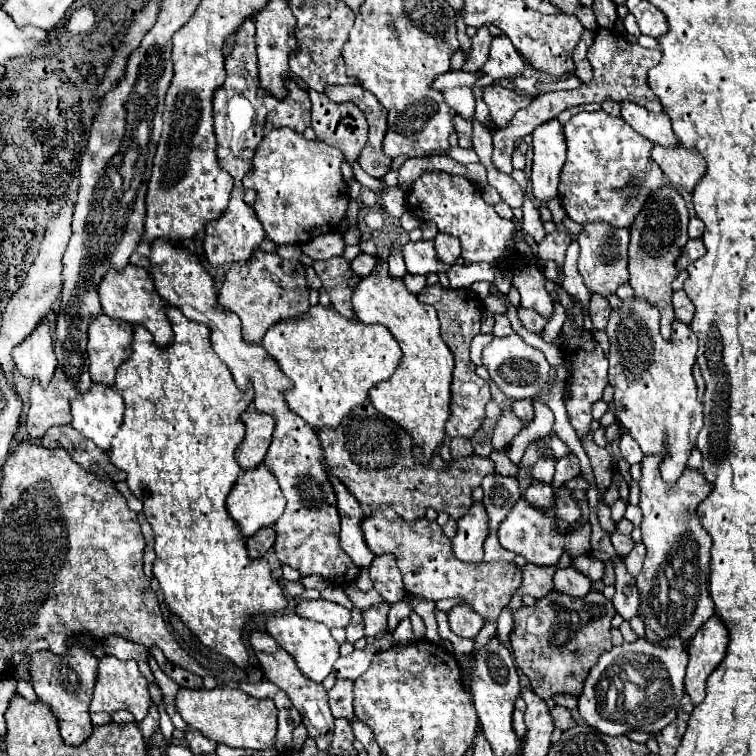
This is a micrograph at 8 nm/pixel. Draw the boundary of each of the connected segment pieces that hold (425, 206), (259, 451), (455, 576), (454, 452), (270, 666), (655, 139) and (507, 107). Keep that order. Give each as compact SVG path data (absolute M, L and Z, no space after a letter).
M427 170L415 180L411 190L407 192L407 204L409 204L409 210L415 216L419 216L423 222L435 222L439 232L459 238L461 256L467 262L491 262L491 264L495 264L497 260L503 260L503 258L515 260L515 252L513 252L513 246L511 246L511 234L513 234L515 224L511 220L501 218L493 210L493 206L489 206L481 198L479 188L473 182L469 182L465 176L455 176L455 174L449 174L449 172L443 172L443 170Z
M243 412L241 422L245 424L247 434L243 444L237 448L235 458L241 464L241 468L255 468L267 454L275 430L275 420L259 412Z
M391 508L375 510L363 520L363 536L375 556L391 552L397 558L397 566L403 574L407 592L433 602L443 598L459 598L463 604L471 606L485 622L497 622L499 614L503 608L507 608L523 582L523 570L515 562L495 560L467 564L457 560L451 550L451 540L443 534L437 522L427 518L405 522Z
M463 438L449 440L449 450L451 450L451 456L459 456L459 458L465 458L465 456L473 454L471 440L463 440Z
M253 632L249 636L251 640L251 646L261 662L261 668L265 672L265 676L277 684L283 692L287 692L287 696L291 698L293 706L301 712L301 718L303 718L303 724L307 728L307 734L309 738L313 738L317 742L317 748L319 750L327 750L331 748L331 732L333 732L333 714L331 714L331 708L327 704L327 690L323 688L323 684L315 684L313 680L307 680L307 676L303 676L295 664L295 660L291 658L291 654L287 654L267 632Z
M621 102L621 114L623 120L643 138L651 140L653 144L659 144L663 148L675 148L679 146L677 136L671 130L669 116L665 112L655 114L645 110L643 106L637 106L633 102Z
M489 84L483 88L483 102L489 106L489 114L495 128L505 128L517 110L527 106L531 98L527 94L517 94L513 88L503 88L501 84Z

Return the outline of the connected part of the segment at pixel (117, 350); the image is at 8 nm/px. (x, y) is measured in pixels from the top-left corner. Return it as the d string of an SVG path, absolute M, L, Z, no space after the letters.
M101 314L89 326L89 374L97 384L115 384L117 368L131 356L133 326Z

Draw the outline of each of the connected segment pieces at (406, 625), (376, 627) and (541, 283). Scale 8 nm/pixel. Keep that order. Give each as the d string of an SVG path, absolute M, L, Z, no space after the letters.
M409 618L401 620L401 622L397 624L397 628L395 628L391 634L393 634L393 638L395 638L395 644L411 644L411 642L415 640Z
M387 602L363 610L365 634L367 634L367 636L381 636L381 634L387 634L387 632L389 632L387 614L389 614L389 604L387 604Z
M527 264L523 274L513 276L513 286L521 294L521 308L531 308L543 316L553 314L553 300L545 290L545 276L539 266Z

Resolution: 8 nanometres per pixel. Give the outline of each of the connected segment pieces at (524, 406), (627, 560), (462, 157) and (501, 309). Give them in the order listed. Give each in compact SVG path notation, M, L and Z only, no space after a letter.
M517 400L513 402L513 414L523 420L523 426L533 422L533 400Z
M637 542L635 548L623 558L623 564L625 564L625 568L629 570L631 576L637 576L639 574L641 564L643 564L643 558L645 558L645 546L641 542Z
M451 147L449 150L437 152L435 155L449 156L463 165L479 162L479 158L472 148Z
M490 294L484 301L484 308L492 314L505 314L506 308L503 300Z

